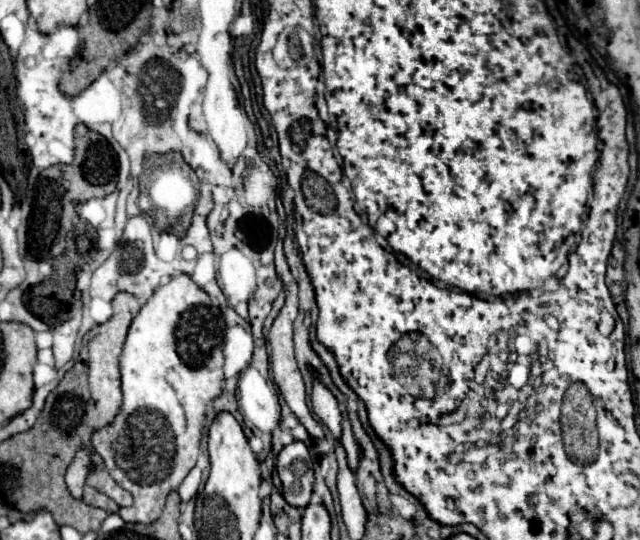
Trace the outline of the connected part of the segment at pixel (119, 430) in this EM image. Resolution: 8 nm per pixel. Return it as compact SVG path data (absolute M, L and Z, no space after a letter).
M187 274L175 276L169 284L157 288L151 300L135 316L121 354L121 412L117 414L113 424L97 430L91 440L93 448L105 460L111 478L121 488L133 494L135 504L131 508L119 510L119 516L125 522L155 522L163 512L167 494L179 488L183 478L195 466L199 454L199 440L205 428L207 406L223 392L223 330L225 322L221 320L219 308L213 306L211 298Z

